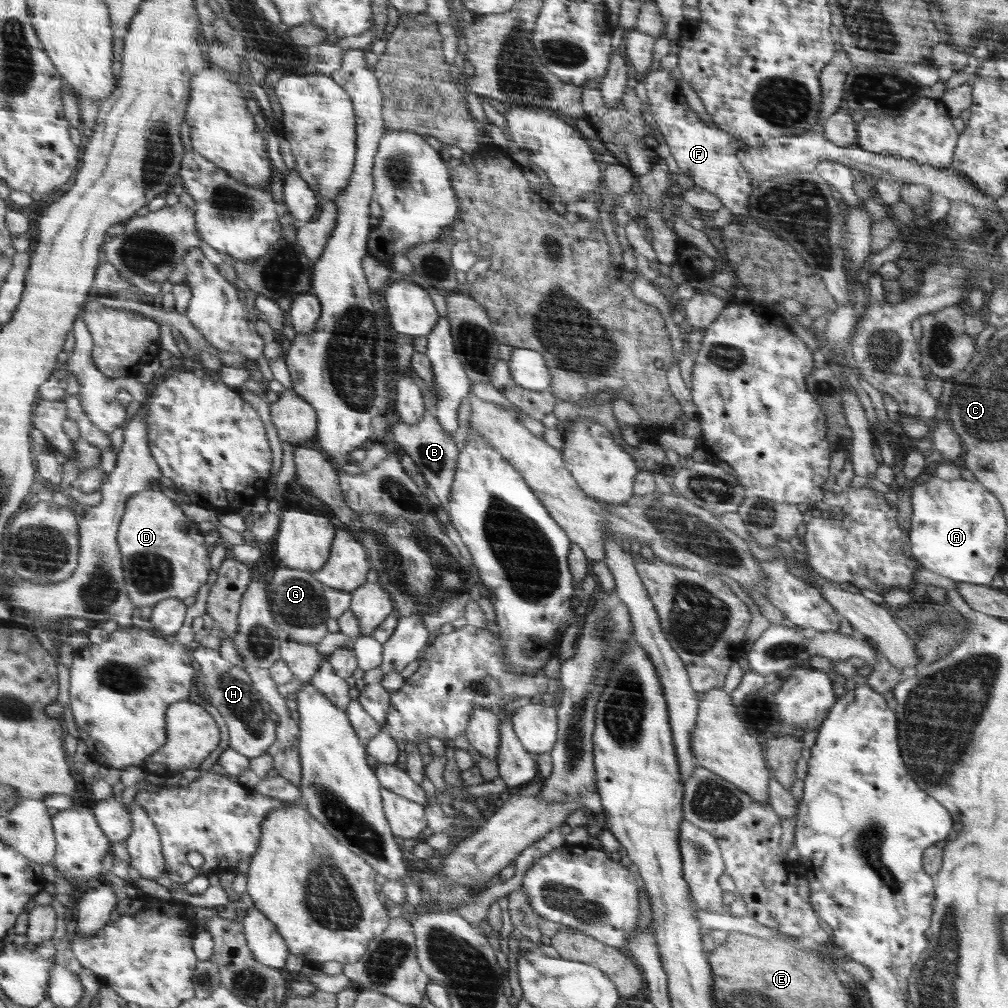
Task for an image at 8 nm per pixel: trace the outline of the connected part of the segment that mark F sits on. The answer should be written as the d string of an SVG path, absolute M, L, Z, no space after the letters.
M660 67L648 73L642 80L654 114L654 122L670 148L680 172L689 176L699 187L718 196L723 206L729 208L734 216L742 215L745 221L751 221L747 202L750 193L756 188L756 180L751 179L750 173L736 158L736 152L744 142L724 130L706 126L686 104L684 94L672 77L670 72Z

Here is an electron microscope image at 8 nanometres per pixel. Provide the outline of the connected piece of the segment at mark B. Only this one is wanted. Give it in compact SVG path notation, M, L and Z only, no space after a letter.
M425 412L423 418L414 424L401 420L391 428L389 434L391 440L399 443L401 452L412 457L414 465L420 470L442 506L448 502L451 499L450 488L454 488L452 478L455 478L456 458L459 458L459 454L454 437L442 428L435 413Z

